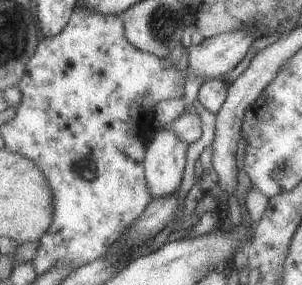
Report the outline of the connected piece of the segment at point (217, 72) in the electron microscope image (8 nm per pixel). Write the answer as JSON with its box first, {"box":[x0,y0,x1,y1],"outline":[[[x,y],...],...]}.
{"box":[185,28,254,79],"outline":[[[243,28],[202,39],[188,48],[185,75],[198,79],[222,77],[236,67],[254,39],[253,34],[245,32]]]}

